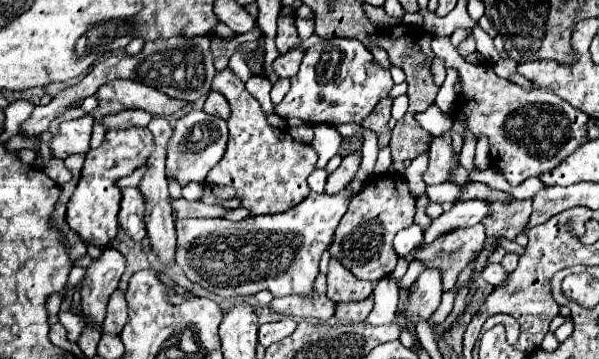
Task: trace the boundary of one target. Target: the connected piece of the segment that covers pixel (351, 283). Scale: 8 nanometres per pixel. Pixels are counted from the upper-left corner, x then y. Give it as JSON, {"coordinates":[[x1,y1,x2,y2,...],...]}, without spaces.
{"coordinates":[[337,260,329,262,327,274,327,298,337,302,357,302,367,300,373,294,373,284,367,280,357,280,347,268,341,268]]}

